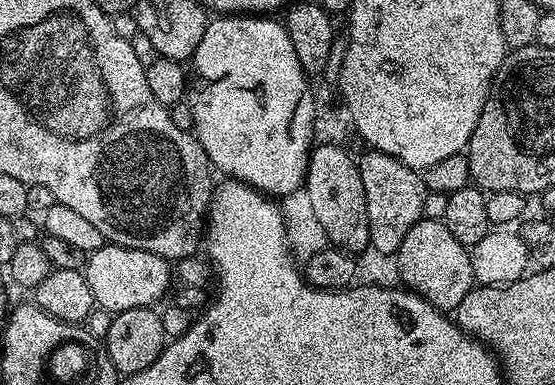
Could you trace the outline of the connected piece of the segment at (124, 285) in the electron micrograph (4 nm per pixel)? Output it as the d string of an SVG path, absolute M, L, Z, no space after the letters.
M106 245L97 251L88 252L83 268L87 284L94 294L96 306L110 313L153 307L169 291L169 282L174 282L170 260L143 249Z

